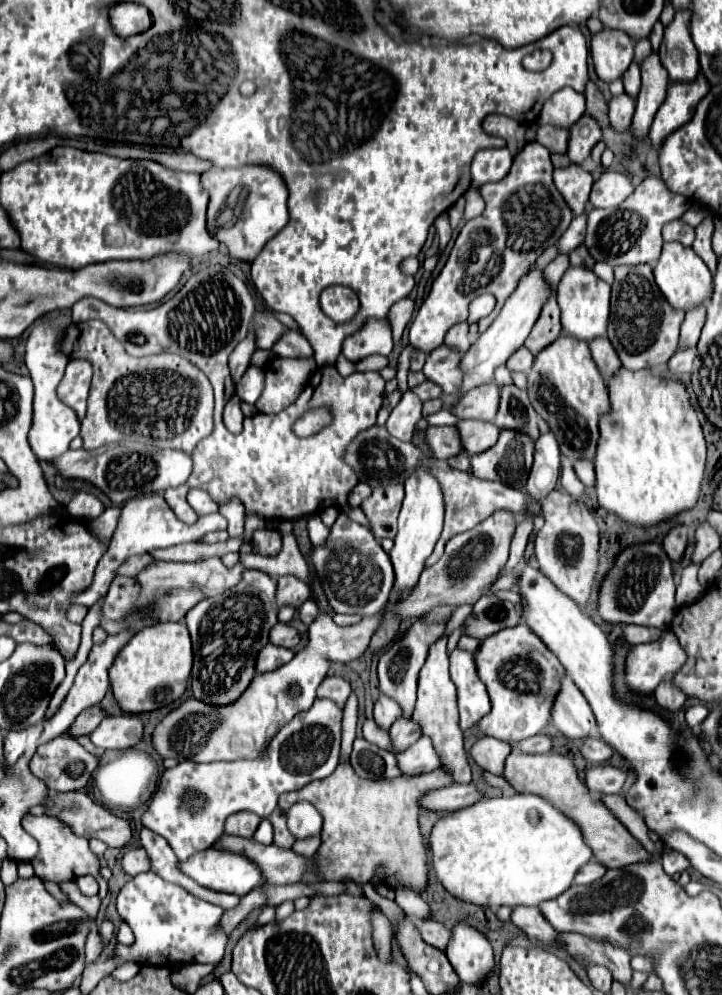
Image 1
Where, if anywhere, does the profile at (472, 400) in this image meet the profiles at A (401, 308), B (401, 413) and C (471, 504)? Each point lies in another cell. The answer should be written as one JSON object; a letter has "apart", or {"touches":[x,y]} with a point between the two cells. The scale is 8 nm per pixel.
{"A":"apart","B":"apart","C":"apart"}

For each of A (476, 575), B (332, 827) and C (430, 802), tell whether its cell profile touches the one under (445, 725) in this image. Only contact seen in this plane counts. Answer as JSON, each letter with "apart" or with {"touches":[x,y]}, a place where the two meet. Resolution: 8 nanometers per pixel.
{"A":{"touches":[465,604]},"B":{"touches":[450,771]},"C":{"touches":[463,783]}}

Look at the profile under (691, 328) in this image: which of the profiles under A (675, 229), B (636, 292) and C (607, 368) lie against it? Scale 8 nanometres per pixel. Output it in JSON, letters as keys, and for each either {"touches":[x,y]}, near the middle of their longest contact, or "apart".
{"A":"apart","B":{"touches":[679,332]},"C":"apart"}

